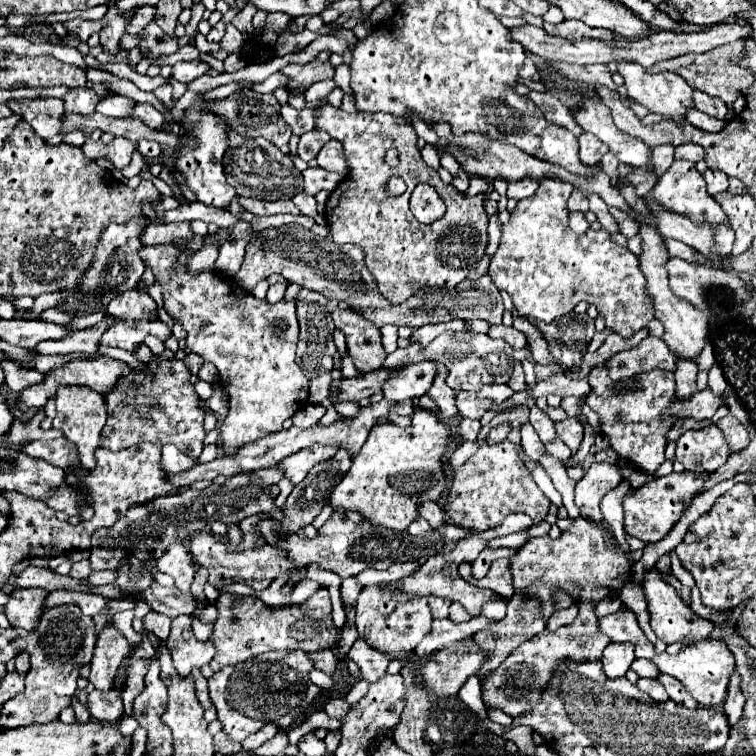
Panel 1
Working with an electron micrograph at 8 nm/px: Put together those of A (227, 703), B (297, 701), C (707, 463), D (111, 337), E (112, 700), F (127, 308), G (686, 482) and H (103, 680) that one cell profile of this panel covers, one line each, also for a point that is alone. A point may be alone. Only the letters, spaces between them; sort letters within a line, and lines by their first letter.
A B
C
D
E
F
G
H

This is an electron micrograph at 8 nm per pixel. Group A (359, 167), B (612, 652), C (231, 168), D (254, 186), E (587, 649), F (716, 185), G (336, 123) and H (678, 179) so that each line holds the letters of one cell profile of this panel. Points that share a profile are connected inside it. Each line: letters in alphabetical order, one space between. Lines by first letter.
A G
B
C D
E
F
H

